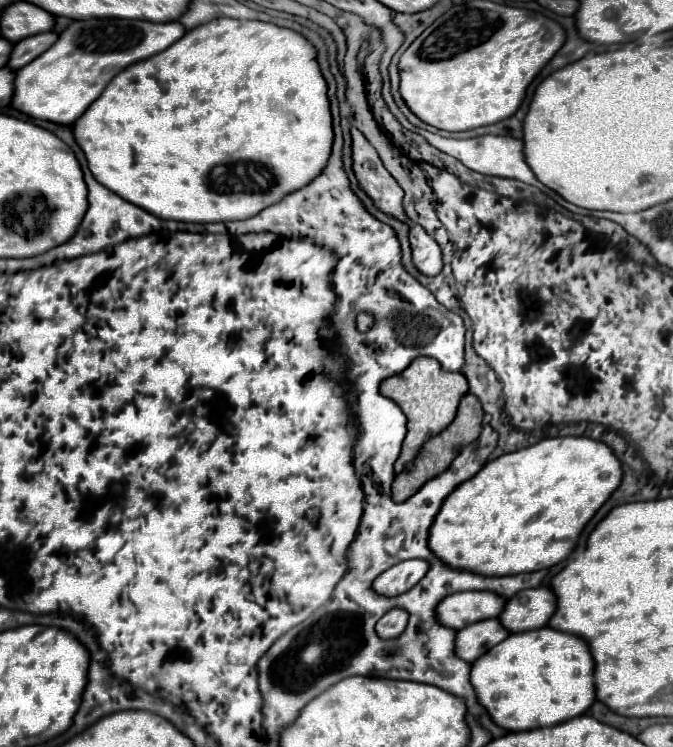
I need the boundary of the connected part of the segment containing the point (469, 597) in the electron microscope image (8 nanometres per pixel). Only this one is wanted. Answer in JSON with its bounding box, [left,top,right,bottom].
[436,591,506,629]

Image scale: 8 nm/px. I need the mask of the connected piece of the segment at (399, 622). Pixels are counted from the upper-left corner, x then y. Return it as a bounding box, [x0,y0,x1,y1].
[376,609,408,639]

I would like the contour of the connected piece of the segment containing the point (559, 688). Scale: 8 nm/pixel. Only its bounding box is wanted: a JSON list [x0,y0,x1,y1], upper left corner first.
[470,627,596,731]

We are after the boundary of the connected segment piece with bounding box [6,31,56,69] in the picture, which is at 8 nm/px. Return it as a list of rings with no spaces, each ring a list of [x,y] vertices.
[[[50,31],[18,41],[10,53],[10,61],[6,63],[6,67],[10,67],[10,69],[24,67],[26,63],[34,61],[40,53],[44,53],[54,41],[56,41],[56,33],[50,33]]]

